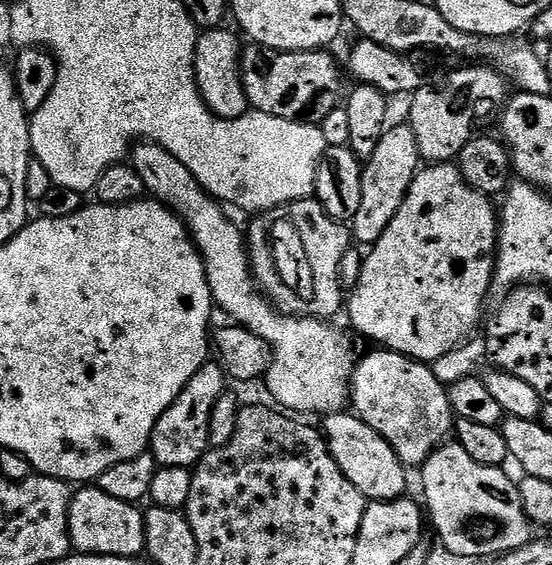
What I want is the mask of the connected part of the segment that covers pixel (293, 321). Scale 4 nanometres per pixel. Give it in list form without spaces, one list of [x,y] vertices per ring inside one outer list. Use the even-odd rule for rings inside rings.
[[[140,141],[130,152],[130,165],[142,177],[144,190],[157,203],[175,209],[186,220],[194,242],[204,258],[208,284],[215,306],[229,315],[233,324],[245,327],[262,339],[271,352],[266,380],[279,406],[288,413],[317,411],[320,417],[343,412],[350,403],[350,378],[354,366],[352,343],[331,322],[295,317],[277,311],[258,290],[248,262],[246,235],[224,216],[225,208],[166,149],[157,143]]]

